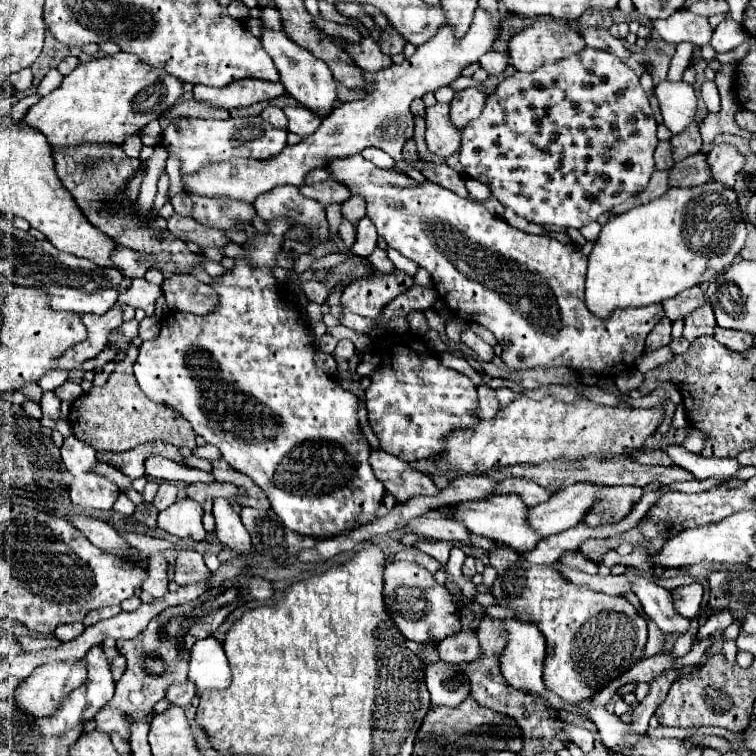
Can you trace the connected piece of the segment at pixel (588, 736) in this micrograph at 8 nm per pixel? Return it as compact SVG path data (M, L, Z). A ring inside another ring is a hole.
M568 726L568 736L572 736L572 742L577 744L583 753L589 753L594 747L593 734L582 727Z

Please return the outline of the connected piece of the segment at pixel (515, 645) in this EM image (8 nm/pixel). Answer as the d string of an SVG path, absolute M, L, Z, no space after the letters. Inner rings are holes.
M504 618L500 620L506 632L506 646L500 654L500 668L502 668L502 676L506 678L506 682L512 688L518 690L526 690L526 692L536 692L540 696L544 696L544 700L548 700L552 704L552 708L562 710L562 700L560 696L552 696L548 692L544 692L544 682L542 682L542 668L544 668L544 656L546 656L546 640L542 636L542 632L534 626L534 624L526 624L518 618Z

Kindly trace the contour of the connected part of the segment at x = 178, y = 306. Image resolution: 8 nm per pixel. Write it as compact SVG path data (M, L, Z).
M188 274L164 280L162 292L168 308L174 312L190 312L202 316L214 312L218 306L218 296L212 290L212 286Z

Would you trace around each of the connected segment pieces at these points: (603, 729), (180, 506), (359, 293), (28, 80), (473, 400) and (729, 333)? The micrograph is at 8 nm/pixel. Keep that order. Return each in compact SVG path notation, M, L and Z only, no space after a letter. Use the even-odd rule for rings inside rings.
M590 700L580 702L580 704L582 704L582 708L586 710L586 716L598 726L598 732L600 732L602 742L604 742L608 748L626 750L626 748L624 748L624 740L626 740L626 734L628 734L628 724L620 722L620 718L614 716L612 712L608 712L606 708L602 708L602 706L592 706Z
M190 498L174 502L158 514L158 528L176 538L202 542L206 538L206 530L202 526L202 506Z
M396 270L396 276L376 272L376 276L372 276L372 280L358 280L356 284L350 284L340 298L340 304L348 312L368 316L376 322L382 308L392 298L400 296L402 292L406 292L412 286L414 286L414 278L400 270Z
M24 68L24 70L20 70L20 72L14 72L8 80L15 90L28 90L28 88L32 86L32 70L30 70L30 68Z
M410 332L396 334L396 336L380 336L380 338L374 340L374 350L380 350L380 354L382 354L382 366L370 374L370 386L368 386L368 390L366 390L368 424L370 424L372 432L376 434L380 448L382 448L384 452L388 452L388 454L398 456L398 458L404 460L404 462L414 462L414 460L422 460L422 458L430 458L430 456L438 454L438 450L440 450L442 444L444 444L444 436L446 436L448 432L452 432L452 430L472 430L472 428L476 428L476 424L480 422L480 418L478 418L478 414L476 414L476 410L478 410L478 394L476 394L476 386L472 384L472 380L470 380L468 376L464 376L464 374L452 370L452 368L442 366L442 362L438 360L438 354L436 354L432 348L428 348L426 344L414 344L414 340L416 340L416 336L410 334Z
M716 328L714 338L722 346L726 346L728 350L734 350L734 352L744 352L744 350L750 350L754 346L754 336L748 334L748 332L736 332L736 330Z

